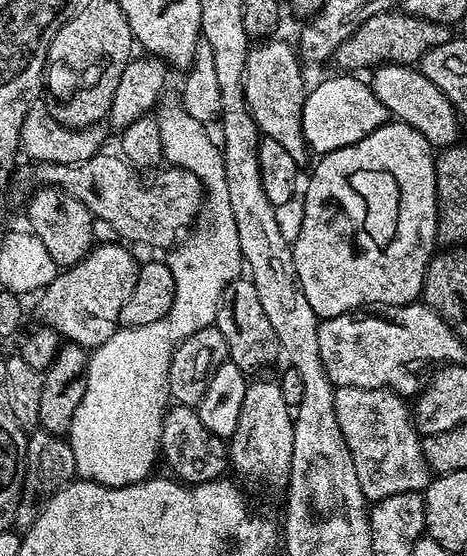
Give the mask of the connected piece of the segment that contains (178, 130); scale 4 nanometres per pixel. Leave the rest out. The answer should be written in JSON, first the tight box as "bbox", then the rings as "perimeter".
{"bbox":[69,105,244,486],"perimeter":[[[182,105],[167,106],[158,111],[161,140],[163,141],[163,157],[172,167],[188,170],[197,176],[203,185],[205,205],[198,219],[199,231],[192,236],[191,242],[183,240],[166,255],[167,266],[173,272],[175,296],[169,312],[148,326],[128,326],[116,330],[114,336],[105,340],[105,344],[94,347],[87,360],[87,387],[85,396],[73,416],[73,424],[69,431],[69,443],[73,448],[75,472],[80,479],[96,482],[102,486],[133,486],[142,482],[152,473],[155,458],[160,457],[159,437],[163,427],[163,416],[169,406],[167,377],[173,352],[193,332],[201,332],[201,328],[215,325],[215,317],[219,311],[219,301],[223,299],[223,290],[228,284],[240,277],[244,269],[241,240],[237,236],[237,220],[233,220],[233,208],[229,204],[229,184],[223,163],[223,151],[206,134],[204,123],[198,122],[187,114]]]}

